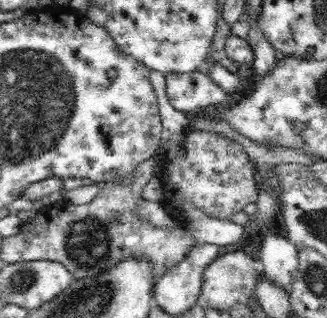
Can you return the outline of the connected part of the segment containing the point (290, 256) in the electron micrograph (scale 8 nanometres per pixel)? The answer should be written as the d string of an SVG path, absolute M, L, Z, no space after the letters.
M273 227L264 234L262 248L259 250L260 260L264 263L264 271L270 281L290 292L294 280L294 272L299 266L298 247L283 238Z

